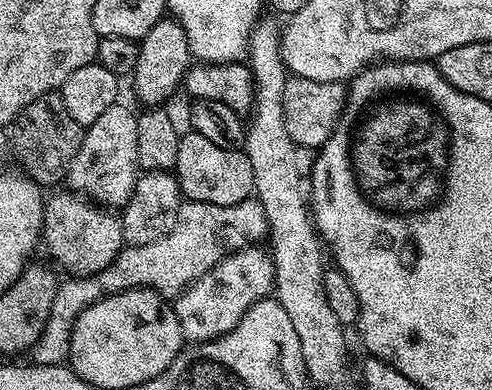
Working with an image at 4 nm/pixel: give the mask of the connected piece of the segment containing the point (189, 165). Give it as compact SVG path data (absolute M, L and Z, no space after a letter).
M195 132L181 133L174 173L181 195L190 202L229 206L251 198L254 194L254 172L243 149L218 148L218 144L213 144L211 140L206 140L206 136Z

